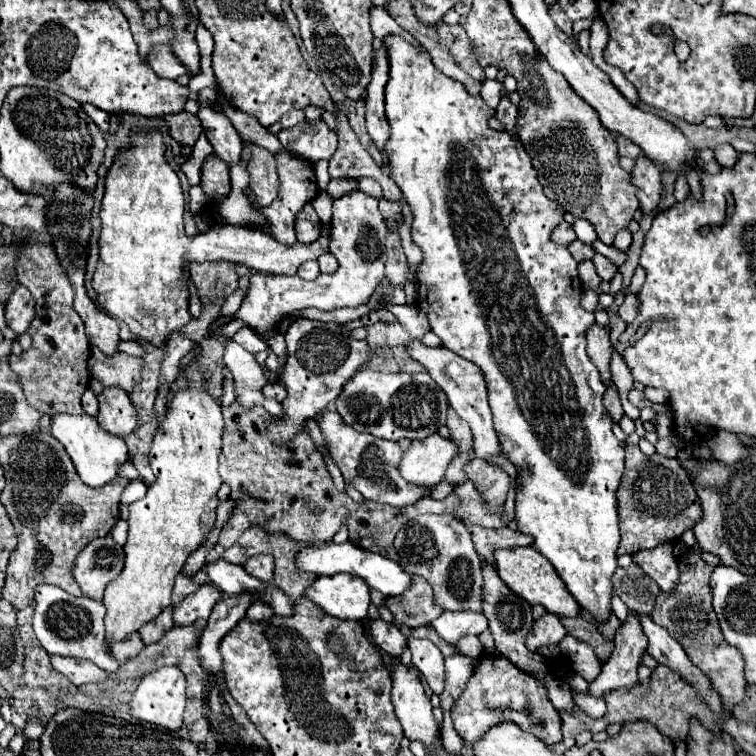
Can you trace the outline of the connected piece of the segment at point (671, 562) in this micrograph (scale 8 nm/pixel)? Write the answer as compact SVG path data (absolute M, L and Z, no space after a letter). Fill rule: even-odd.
M663 544L651 550L641 550L633 556L633 562L639 564L649 578L657 582L661 592L671 592L679 584L679 564L673 558L673 544Z

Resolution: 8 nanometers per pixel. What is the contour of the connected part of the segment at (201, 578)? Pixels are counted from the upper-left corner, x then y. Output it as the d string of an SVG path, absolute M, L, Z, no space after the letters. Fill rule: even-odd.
M199 570L195 576L179 574L175 578L175 588L173 588L173 606L177 606L187 594L195 592L203 584L211 584L211 580L207 578L207 570Z

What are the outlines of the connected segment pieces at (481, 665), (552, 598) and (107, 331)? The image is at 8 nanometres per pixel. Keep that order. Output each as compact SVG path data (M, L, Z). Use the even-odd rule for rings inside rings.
M483 656L475 666L473 676L469 678L465 692L459 696L459 700L455 702L455 706L451 710L453 726L455 726L457 734L463 738L465 744L473 744L475 740L479 742L479 738L483 738L483 734L487 734L487 730L491 730L491 726L501 722L503 716L517 722L523 730L533 732L547 746L553 746L553 744L557 744L561 740L559 712L549 702L543 682L529 676L527 672L523 672L521 668L511 664L507 658ZM503 712L507 712L507 716ZM513 712L523 712L527 716L535 714L535 720L531 722L529 718L519 716L519 714L513 716Z
M526 546L512 550L511 548L495 550L495 570L497 570L499 578L509 586L509 590L513 590L521 598L525 598L531 606L541 604L547 612L551 612L551 614L555 612L557 616L577 616L579 614L577 602L567 592L565 584L561 582L561 578L555 572L555 568L535 548Z
M67 272L67 278L69 278L73 292L75 292L75 310L79 312L81 320L85 322L87 340L91 346L97 346L107 356L117 354L119 352L119 348L117 348L117 344L119 344L117 320L107 316L105 312L97 310L97 306L87 296L83 276L85 276L85 272Z

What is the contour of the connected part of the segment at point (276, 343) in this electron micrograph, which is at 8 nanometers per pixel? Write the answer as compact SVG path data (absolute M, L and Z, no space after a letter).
M277 330L273 332L269 332L269 334L265 334L265 336L261 336L261 338L265 338L265 340L269 340L269 346L271 346L271 350L279 356L279 360L281 360L281 364L285 362L285 342L283 342L283 336L279 336L277 334Z

